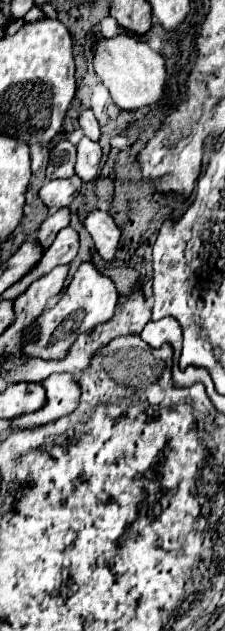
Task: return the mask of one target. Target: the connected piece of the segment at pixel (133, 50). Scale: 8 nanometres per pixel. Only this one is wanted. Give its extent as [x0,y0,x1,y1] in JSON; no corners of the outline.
[93,36,167,110]

